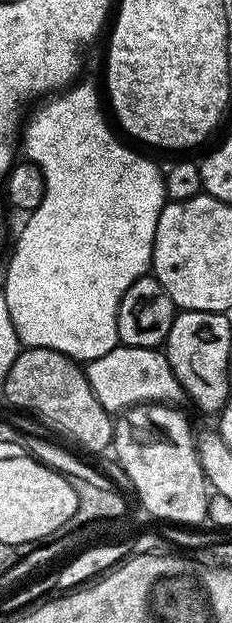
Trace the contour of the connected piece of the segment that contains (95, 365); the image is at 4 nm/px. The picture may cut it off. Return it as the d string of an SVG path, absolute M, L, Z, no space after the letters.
M119 345L101 358L90 360L84 367L90 388L107 412L118 414L138 404L167 403L183 400L183 387L177 382L166 353L159 348Z

